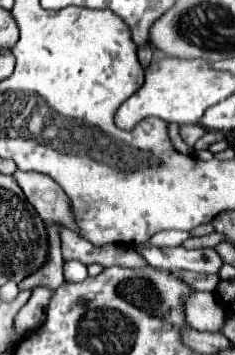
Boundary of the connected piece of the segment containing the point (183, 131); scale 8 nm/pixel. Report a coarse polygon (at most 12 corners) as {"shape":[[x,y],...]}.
{"shape":[[200,124],[180,126],[180,136],[188,146],[194,146],[206,132]]}

